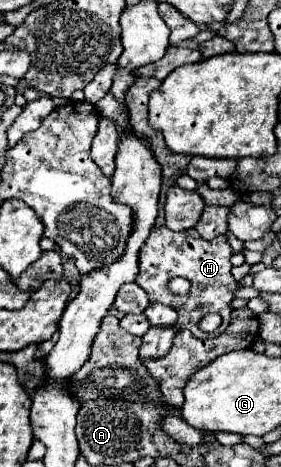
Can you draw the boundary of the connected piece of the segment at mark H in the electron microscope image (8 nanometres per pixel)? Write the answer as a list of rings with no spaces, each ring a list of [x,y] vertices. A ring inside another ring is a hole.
[[[166,225],[162,227],[152,227],[150,237],[146,239],[144,247],[140,249],[140,273],[136,277],[136,283],[148,293],[150,303],[162,303],[168,305],[172,309],[176,309],[178,313],[178,321],[176,321],[176,329],[188,329],[192,331],[192,335],[196,339],[212,339],[224,333],[224,329],[230,323],[230,301],[234,299],[232,293],[234,289],[240,287],[238,281],[234,281],[234,277],[230,275],[230,257],[232,257],[232,247],[228,243],[226,235],[220,235],[212,241],[206,241],[198,235],[196,229],[186,229],[186,231],[170,231]],[[170,277],[186,277],[192,287],[190,293],[184,297],[172,295],[166,287]],[[204,313],[220,313],[222,317],[222,325],[214,331],[214,333],[202,333],[198,329],[198,321],[202,319]]]

